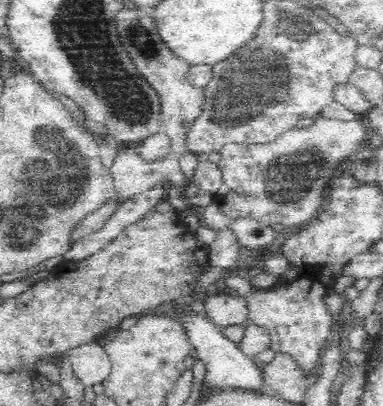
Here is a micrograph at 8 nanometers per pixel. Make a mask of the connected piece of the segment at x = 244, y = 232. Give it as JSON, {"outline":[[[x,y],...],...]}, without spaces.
{"outline":[[[248,217],[231,219],[227,229],[240,244],[248,248],[261,249],[276,239],[272,227]]]}

